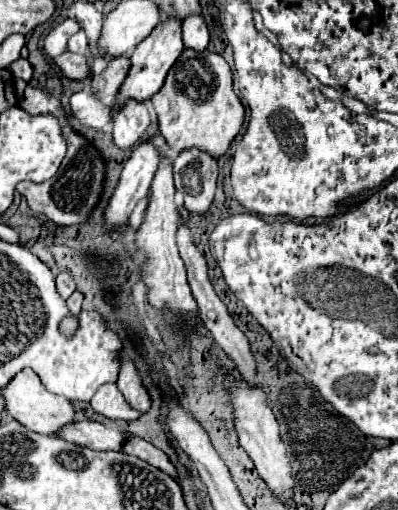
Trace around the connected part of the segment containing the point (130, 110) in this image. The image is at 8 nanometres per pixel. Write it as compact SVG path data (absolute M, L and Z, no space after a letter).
M128 98L122 108L114 110L114 144L120 148L136 146L150 124L150 112L144 102Z

